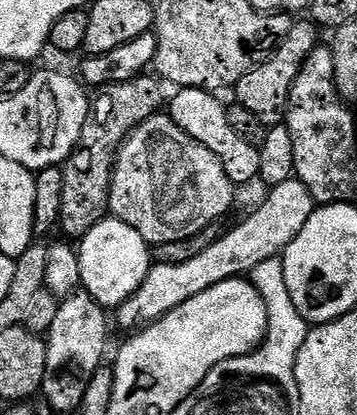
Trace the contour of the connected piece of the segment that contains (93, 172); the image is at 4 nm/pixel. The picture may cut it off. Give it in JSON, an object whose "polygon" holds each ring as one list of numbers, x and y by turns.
{"polygon":[[146,73,137,75,131,81,112,83,96,92,97,99,95,95,90,102,89,116,83,125,82,135,73,154,63,164,65,177,59,231,65,234,62,236,66,240,80,241,110,214,109,194,117,152,139,124,158,114,166,106,167,94,165,95,164,89,166,90,160,78]]}

